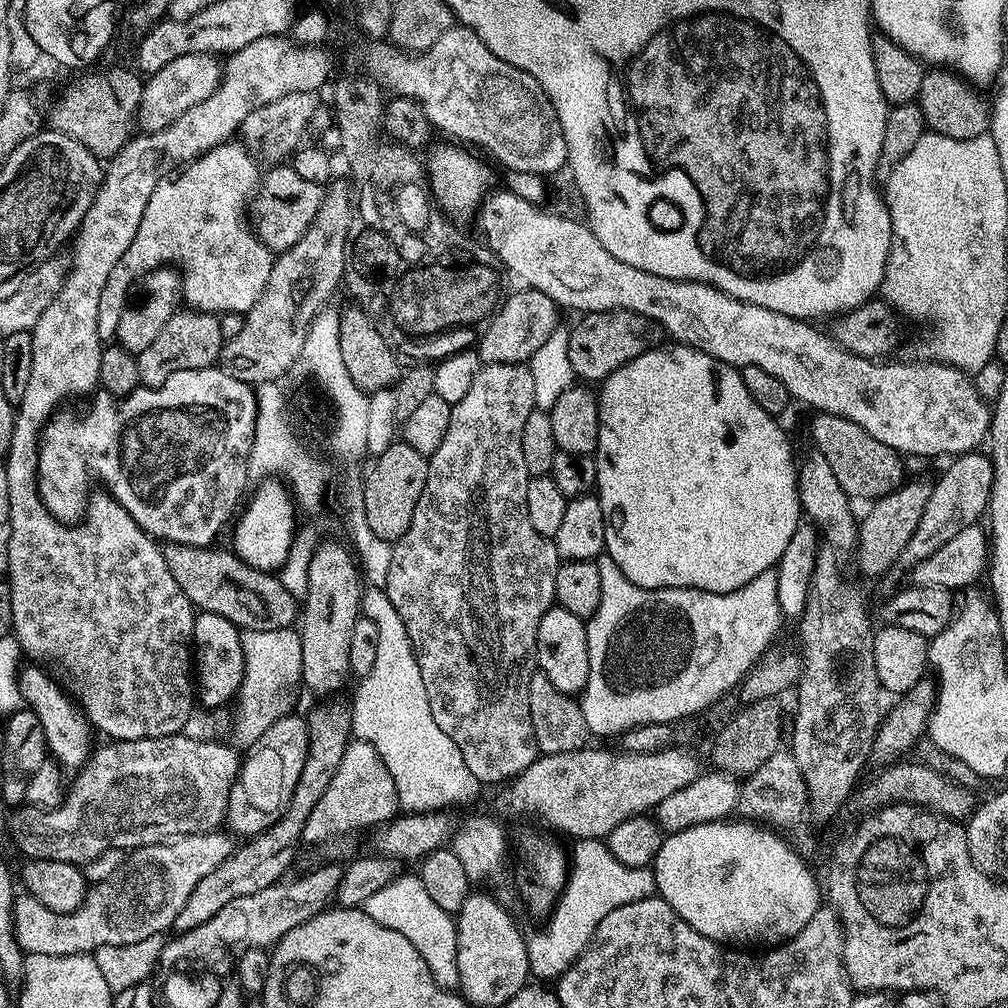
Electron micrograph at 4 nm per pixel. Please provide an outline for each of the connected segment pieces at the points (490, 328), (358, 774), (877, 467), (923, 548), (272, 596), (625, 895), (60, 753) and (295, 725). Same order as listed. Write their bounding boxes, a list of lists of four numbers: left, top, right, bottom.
[[478,290,558,364],[303,739,400,844],[812,413,906,500],[899,450,994,566],[163,544,298,631],[528,839,656,982],[18,667,93,765],[227,714,308,838]]

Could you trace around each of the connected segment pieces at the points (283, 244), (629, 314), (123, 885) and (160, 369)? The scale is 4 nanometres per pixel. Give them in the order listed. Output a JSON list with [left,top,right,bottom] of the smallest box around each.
[[246,166,325,254],[568,309,666,382],[12,830,234,956],[116,267,225,388]]

